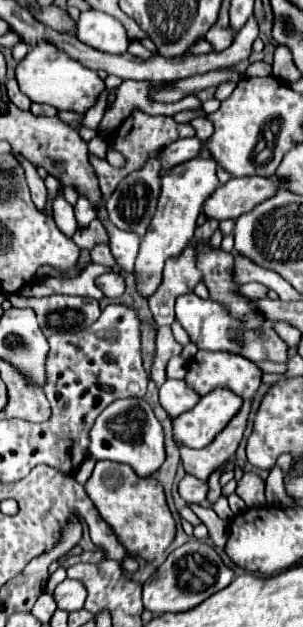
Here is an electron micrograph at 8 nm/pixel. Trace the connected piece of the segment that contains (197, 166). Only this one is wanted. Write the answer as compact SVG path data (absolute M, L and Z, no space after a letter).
M196 156L188 162L182 162L180 166L174 166L172 170L166 170L166 174L162 176L162 192L158 200L158 210L156 210L156 216L152 218L152 224L146 236L140 242L140 252L136 258L136 284L142 296L154 294L154 290L162 282L164 262L170 256L178 256L188 244L188 240L194 236L196 220L202 212L204 200L220 186L216 178L216 168L218 164L214 158Z

